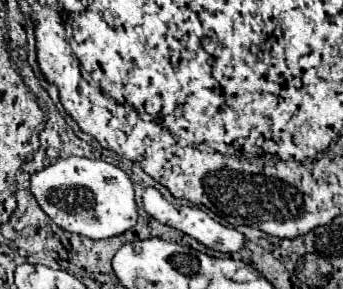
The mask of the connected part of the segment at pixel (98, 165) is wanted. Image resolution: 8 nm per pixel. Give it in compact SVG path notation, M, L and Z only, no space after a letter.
M66 158L36 172L30 182L40 208L64 230L92 240L112 238L137 224L138 209L133 183L118 166L104 160Z

